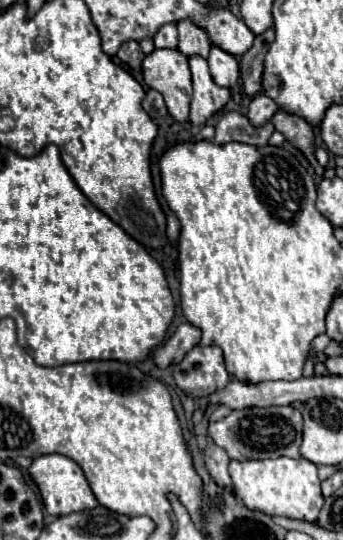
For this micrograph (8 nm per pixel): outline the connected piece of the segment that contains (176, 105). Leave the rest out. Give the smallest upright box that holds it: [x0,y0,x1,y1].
[143,50,191,122]

